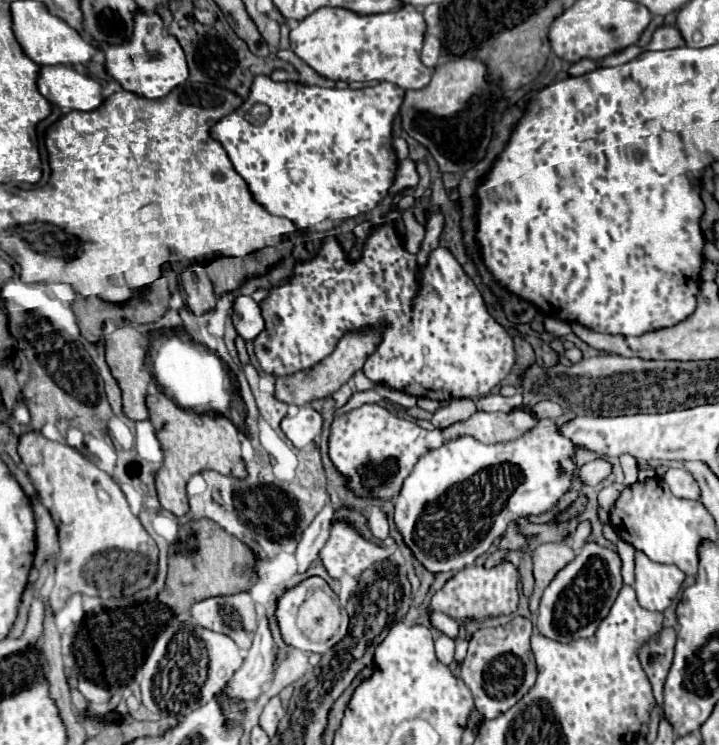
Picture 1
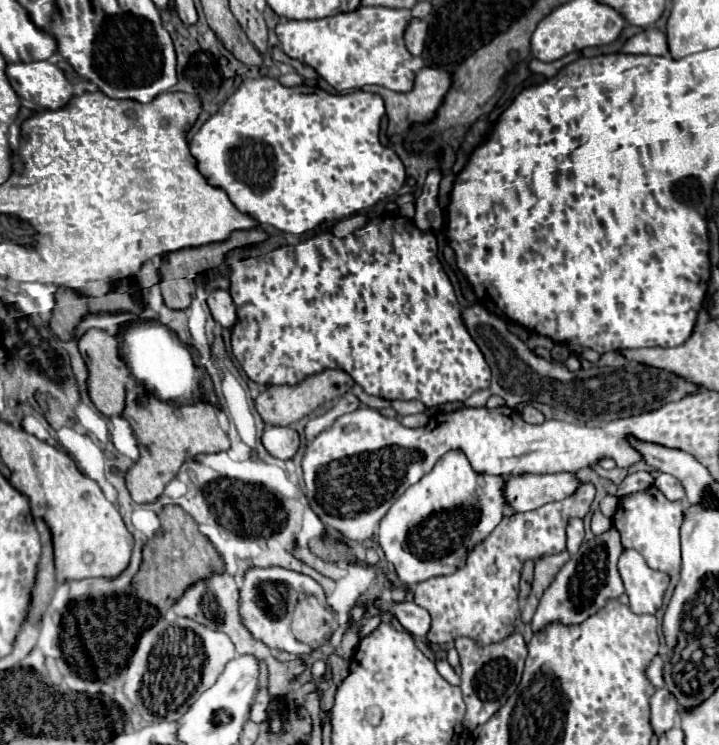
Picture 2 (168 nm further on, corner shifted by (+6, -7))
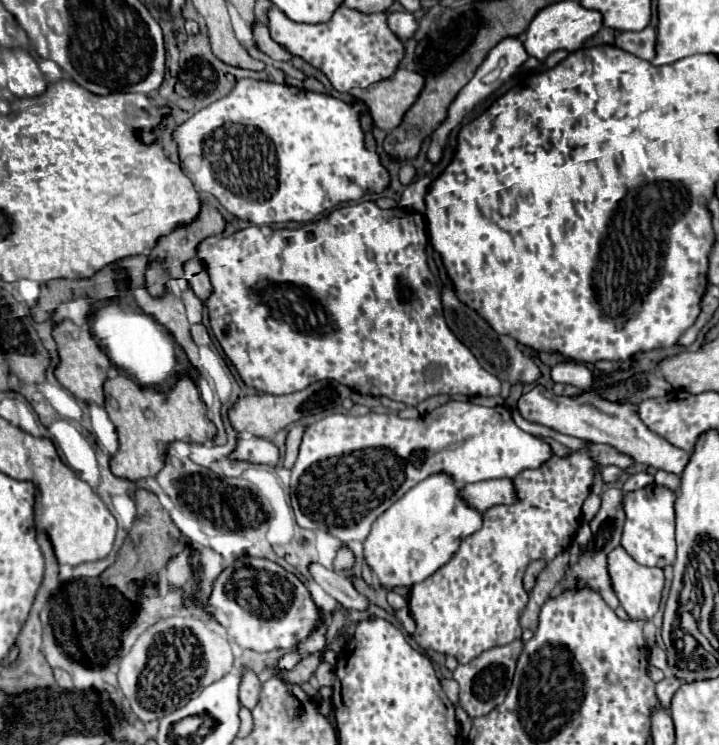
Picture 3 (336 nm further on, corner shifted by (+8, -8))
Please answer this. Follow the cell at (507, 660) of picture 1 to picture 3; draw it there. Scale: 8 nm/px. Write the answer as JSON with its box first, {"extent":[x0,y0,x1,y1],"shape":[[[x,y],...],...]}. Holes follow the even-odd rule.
{"extent":[454,641,522,717],"shape":[[[512,641],[508,645],[488,649],[474,661],[466,665],[458,665],[454,669],[454,679],[460,685],[460,705],[470,717],[486,715],[504,701],[512,683],[512,675],[514,675],[514,667],[516,667],[520,651],[522,651],[522,641]]]}

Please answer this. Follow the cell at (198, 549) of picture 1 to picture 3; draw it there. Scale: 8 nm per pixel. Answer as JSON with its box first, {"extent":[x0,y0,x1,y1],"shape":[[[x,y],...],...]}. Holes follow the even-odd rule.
{"extent":[100,487,188,599],"shape":[[[142,487],[134,489],[132,501],[136,505],[136,519],[132,523],[132,529],[128,531],[122,547],[118,549],[116,561],[100,575],[104,585],[116,587],[126,599],[136,599],[136,589],[140,585],[142,579],[150,579],[156,581],[158,579],[158,571],[168,563],[168,559],[176,553],[182,551],[182,547],[188,545],[188,539],[176,529],[176,525],[172,523],[172,519],[168,517],[166,509],[160,505],[160,501],[156,499],[156,495],[152,491],[146,491]]]}

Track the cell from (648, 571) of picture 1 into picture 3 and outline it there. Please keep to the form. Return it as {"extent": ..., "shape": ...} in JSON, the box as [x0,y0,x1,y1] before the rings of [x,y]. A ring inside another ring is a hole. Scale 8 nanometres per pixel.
{"extent":[608,547,664,619],"shape":[[[616,547],[608,553],[608,573],[620,605],[632,619],[652,619],[656,615],[664,589],[664,571],[660,567],[640,565],[624,551],[624,547]]]}

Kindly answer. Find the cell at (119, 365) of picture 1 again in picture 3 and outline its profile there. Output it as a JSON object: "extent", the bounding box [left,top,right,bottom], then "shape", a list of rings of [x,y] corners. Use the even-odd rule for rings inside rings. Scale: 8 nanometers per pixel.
{"extent":[52,319,110,405],"shape":[[[64,319],[60,321],[54,329],[52,329],[52,337],[56,341],[58,347],[58,357],[60,363],[54,369],[56,379],[62,383],[62,387],[66,387],[72,395],[76,395],[80,401],[88,401],[88,403],[96,403],[102,405],[104,403],[104,379],[106,379],[106,369],[110,367],[110,361],[106,357],[106,353],[96,345],[96,341],[90,335],[88,327],[80,327],[74,325],[72,321]]]}

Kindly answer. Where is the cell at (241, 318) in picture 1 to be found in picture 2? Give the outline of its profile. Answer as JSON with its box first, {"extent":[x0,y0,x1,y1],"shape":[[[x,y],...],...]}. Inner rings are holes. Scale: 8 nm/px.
{"extent":[208,290,238,330],"shape":[[[216,290],[210,298],[208,298],[208,306],[210,306],[210,312],[214,316],[214,320],[230,330],[230,326],[234,326],[234,322],[238,322],[238,314],[236,314],[236,306],[234,306],[234,300],[230,298],[230,292],[224,292],[224,290]]]}

